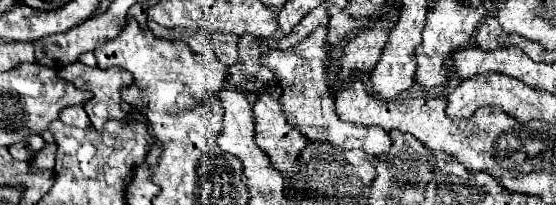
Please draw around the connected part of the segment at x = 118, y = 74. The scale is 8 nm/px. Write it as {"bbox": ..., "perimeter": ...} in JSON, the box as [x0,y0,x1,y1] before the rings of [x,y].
{"bbox":[59,61,133,131],"perimeter":[[[75,61],[75,63],[71,63],[71,65],[63,67],[63,69],[59,69],[59,77],[71,81],[77,89],[85,89],[85,91],[93,93],[93,97],[91,97],[91,99],[87,101],[87,105],[85,105],[85,111],[87,111],[87,115],[91,117],[91,123],[95,125],[97,131],[103,131],[105,123],[111,121],[111,119],[115,119],[115,121],[125,121],[125,119],[127,119],[129,113],[121,107],[121,89],[133,85],[131,73],[127,73],[127,71],[119,69],[119,67],[107,69],[107,71],[103,71],[103,69],[99,69],[99,67],[93,69],[93,67],[83,65],[81,61]]]}

